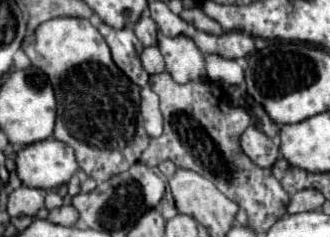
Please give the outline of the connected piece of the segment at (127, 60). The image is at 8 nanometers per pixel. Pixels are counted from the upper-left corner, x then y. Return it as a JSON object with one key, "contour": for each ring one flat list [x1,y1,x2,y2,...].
{"contour":[[105,23,99,25,99,33,105,37,113,61,117,63,117,67,139,87,145,87,149,81,149,73,143,69,141,65,141,51,143,45,141,41,135,37,131,27,123,27,123,29,113,29]]}

